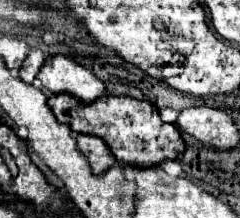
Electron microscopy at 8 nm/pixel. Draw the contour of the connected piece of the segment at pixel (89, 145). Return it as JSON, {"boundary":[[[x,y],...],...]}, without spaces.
{"boundary":[[[78,135],[76,143],[78,143],[78,149],[82,151],[82,155],[88,159],[90,169],[92,169],[94,175],[104,173],[106,169],[110,169],[116,163],[114,155],[110,153],[110,149],[106,147],[106,143],[100,137]]]}

